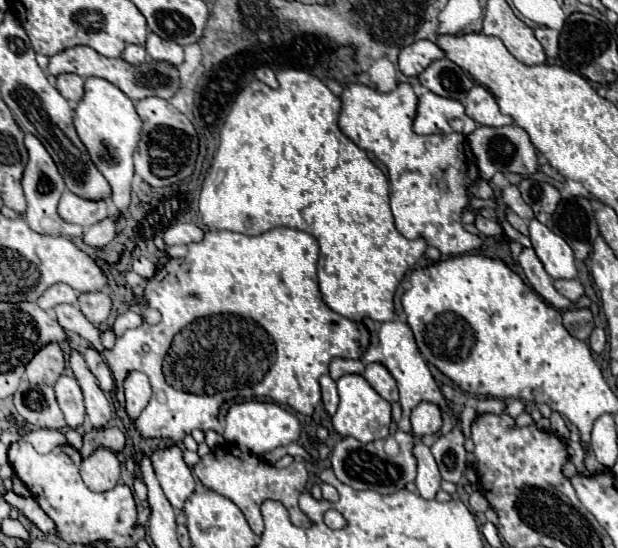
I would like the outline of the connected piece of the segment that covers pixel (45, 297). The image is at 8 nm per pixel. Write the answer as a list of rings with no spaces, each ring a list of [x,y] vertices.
[[[54,284],[54,286],[50,286],[50,288],[38,298],[38,306],[40,306],[42,310],[52,310],[56,304],[62,304],[62,302],[76,306],[76,296],[78,296],[78,294],[76,294],[70,286],[66,286],[66,284]]]

